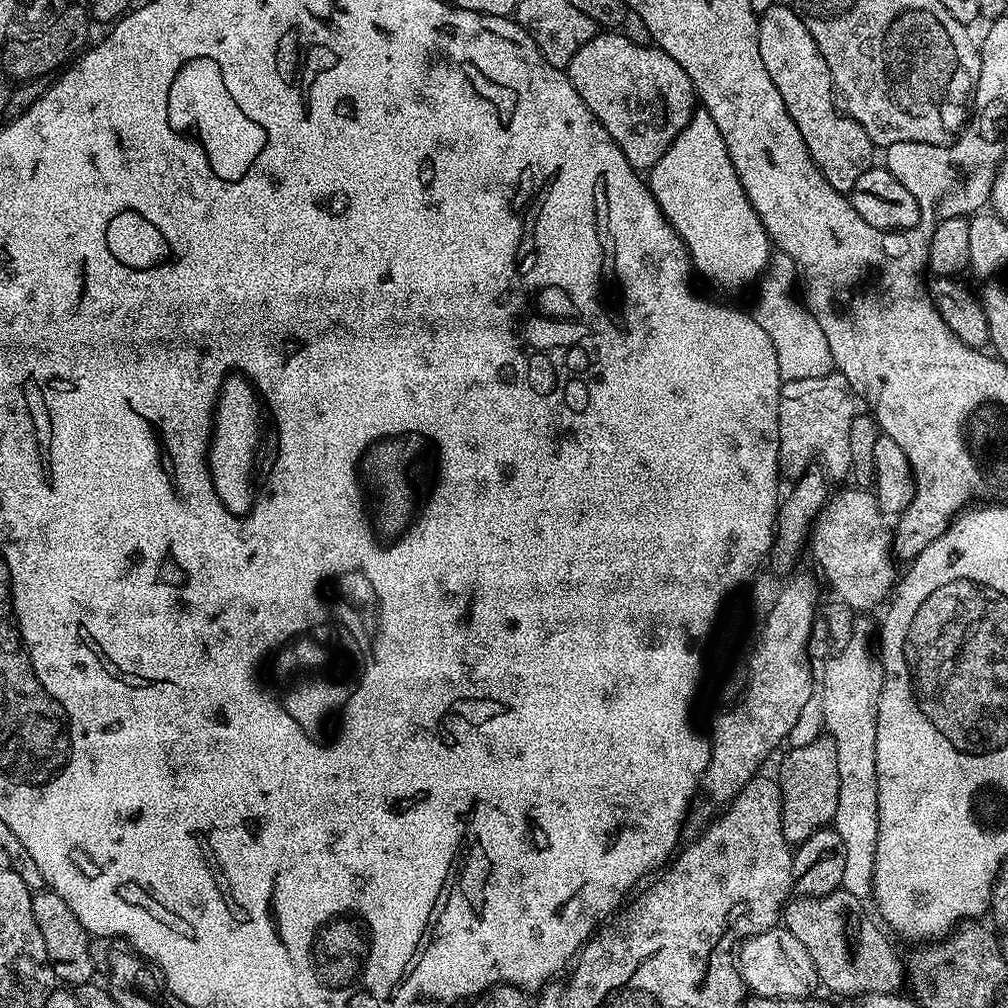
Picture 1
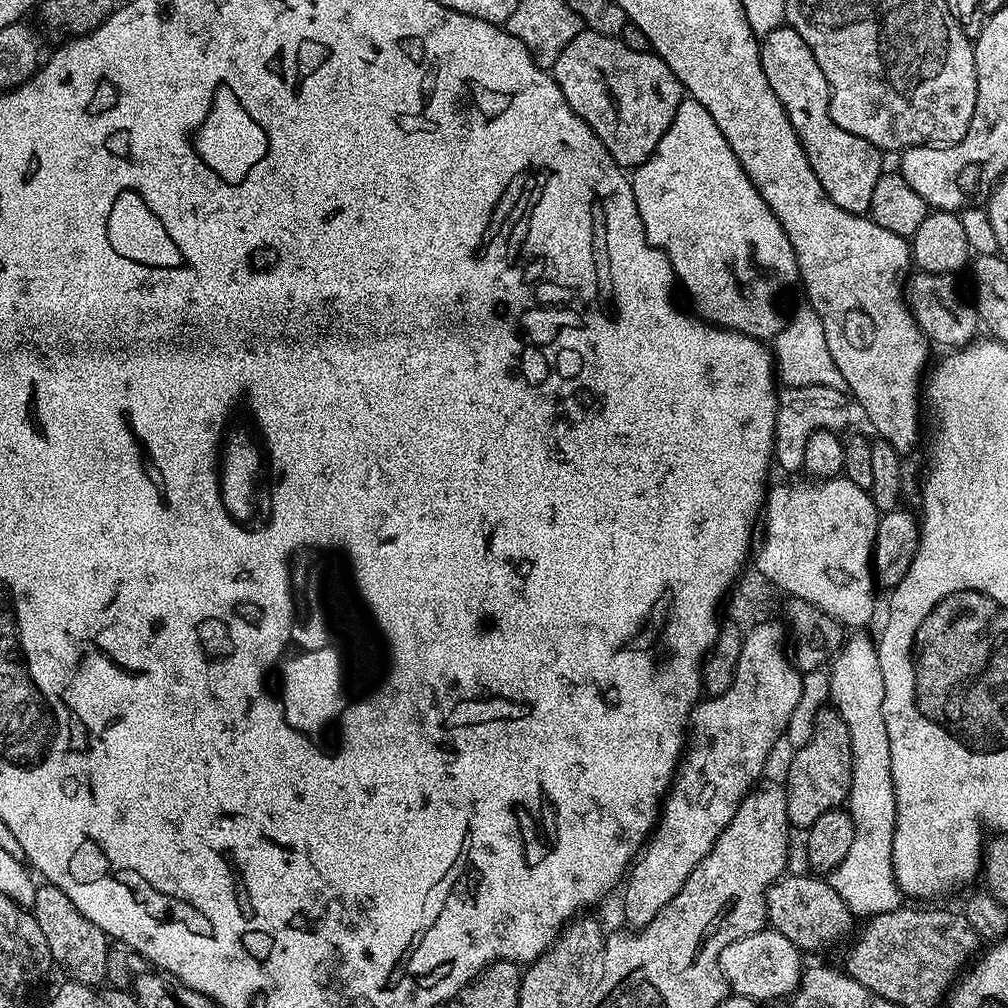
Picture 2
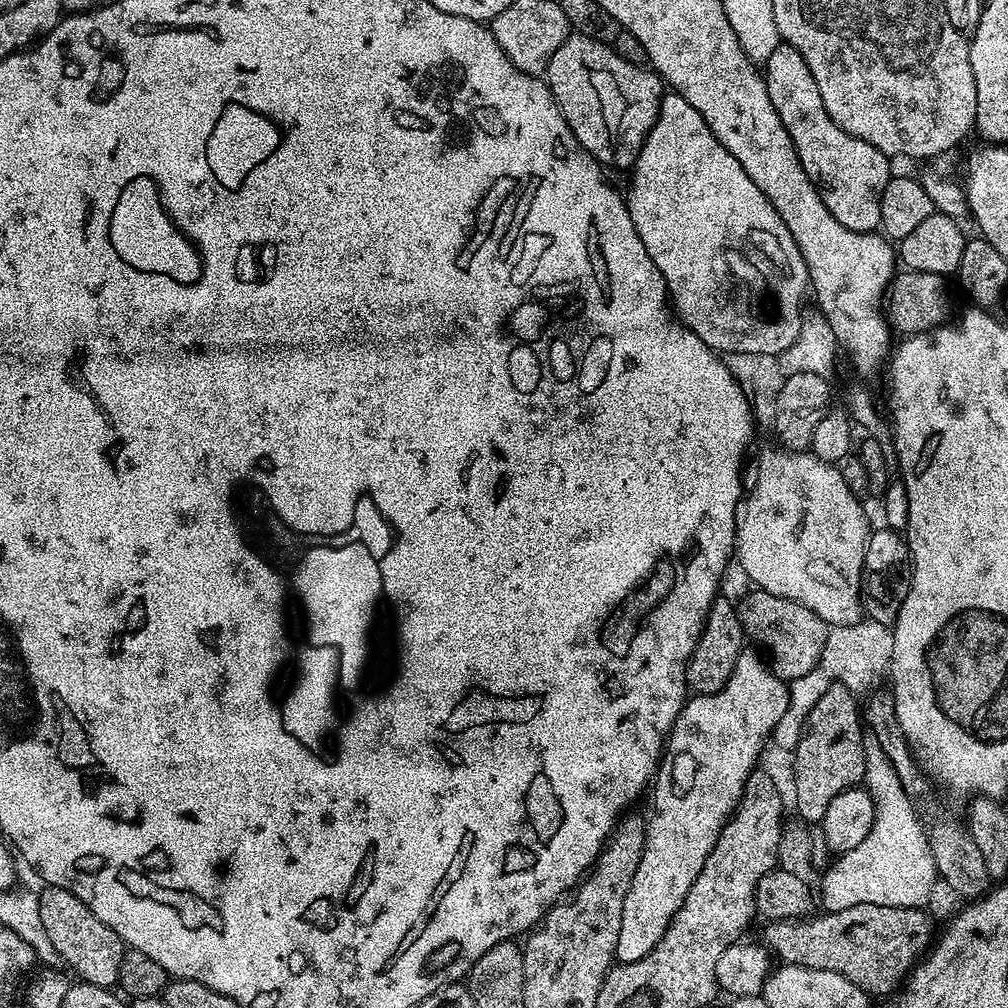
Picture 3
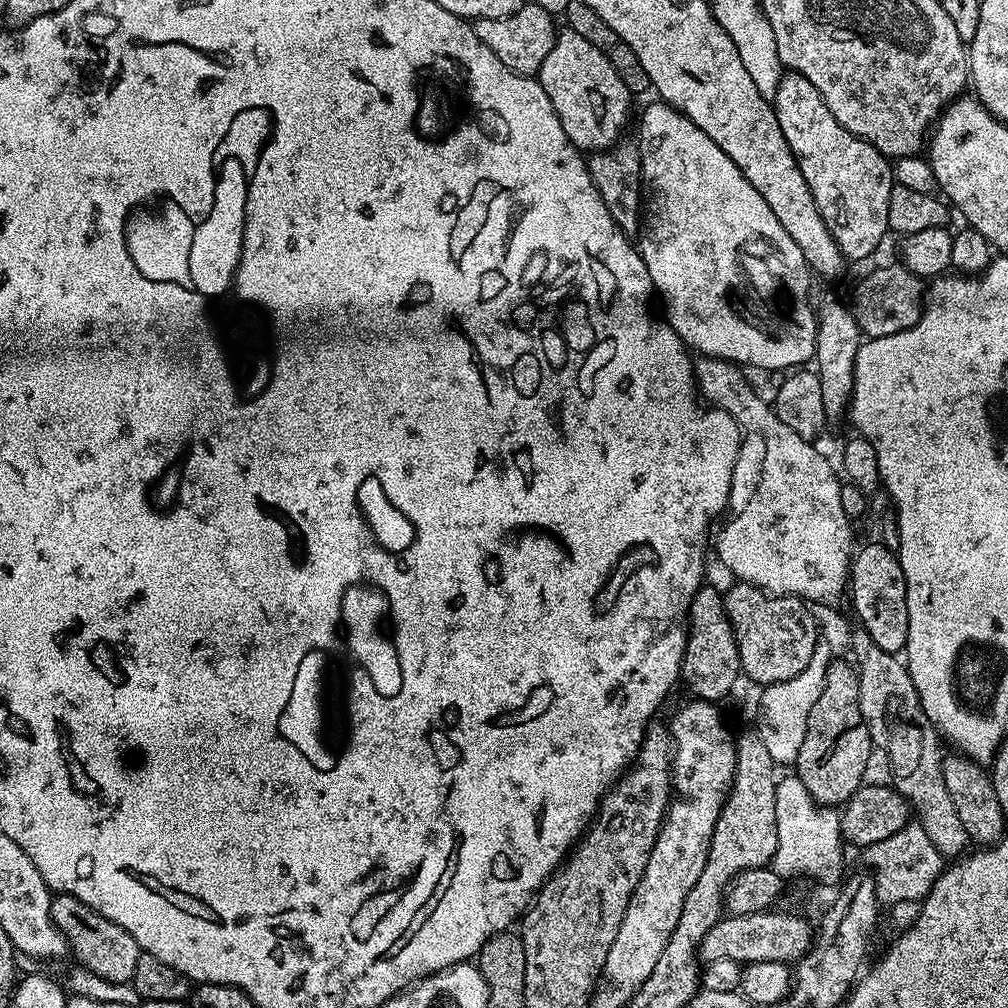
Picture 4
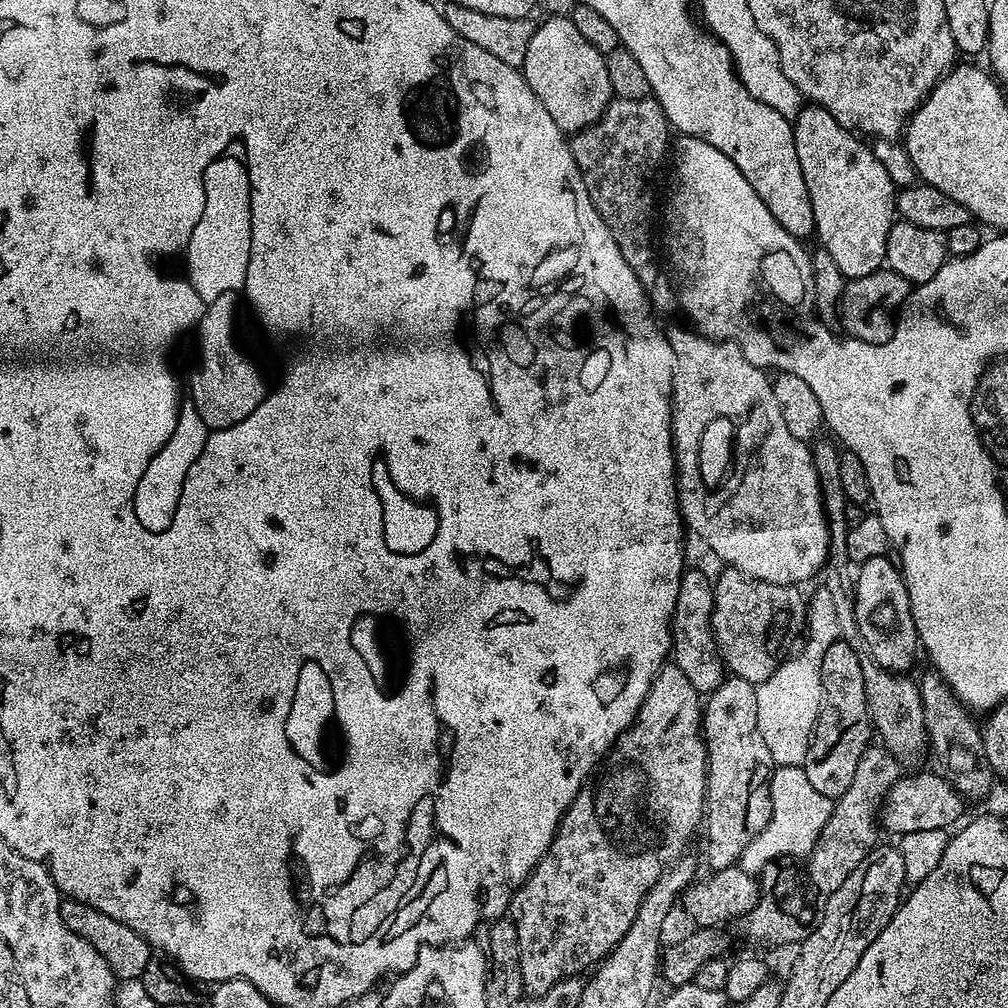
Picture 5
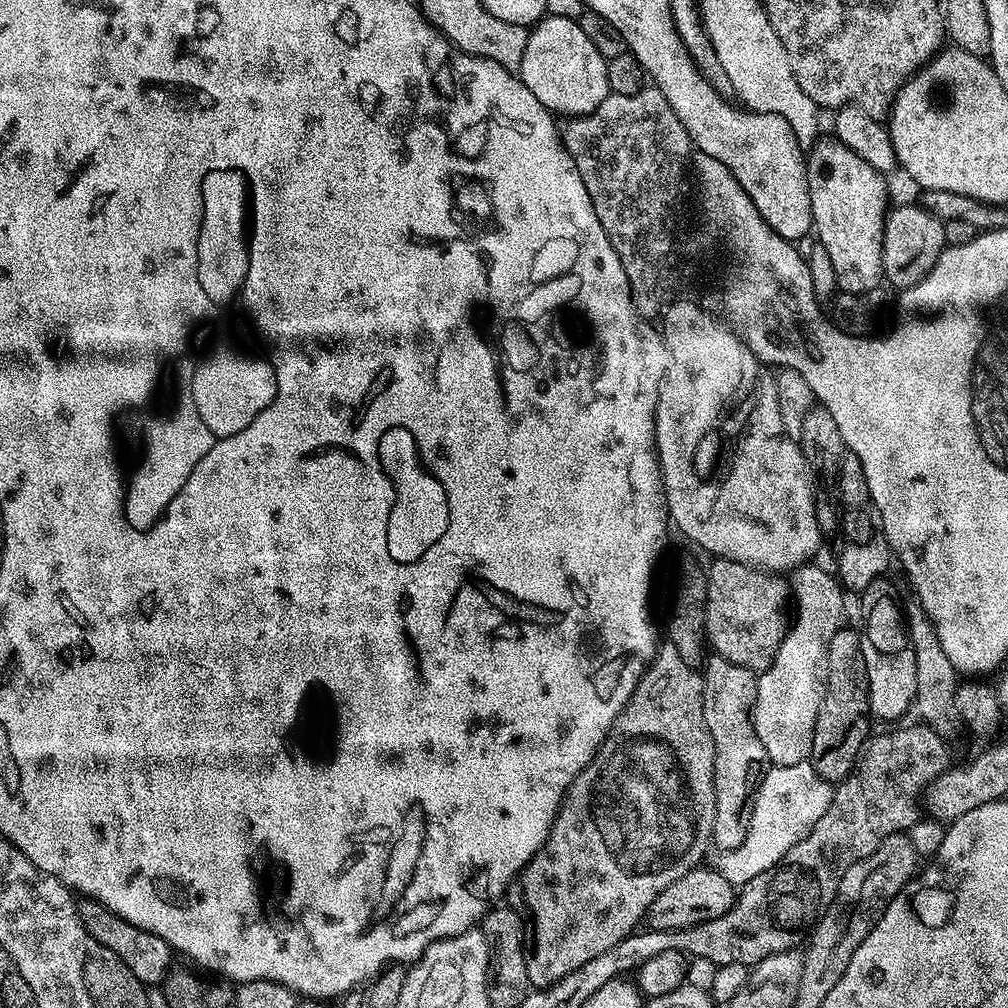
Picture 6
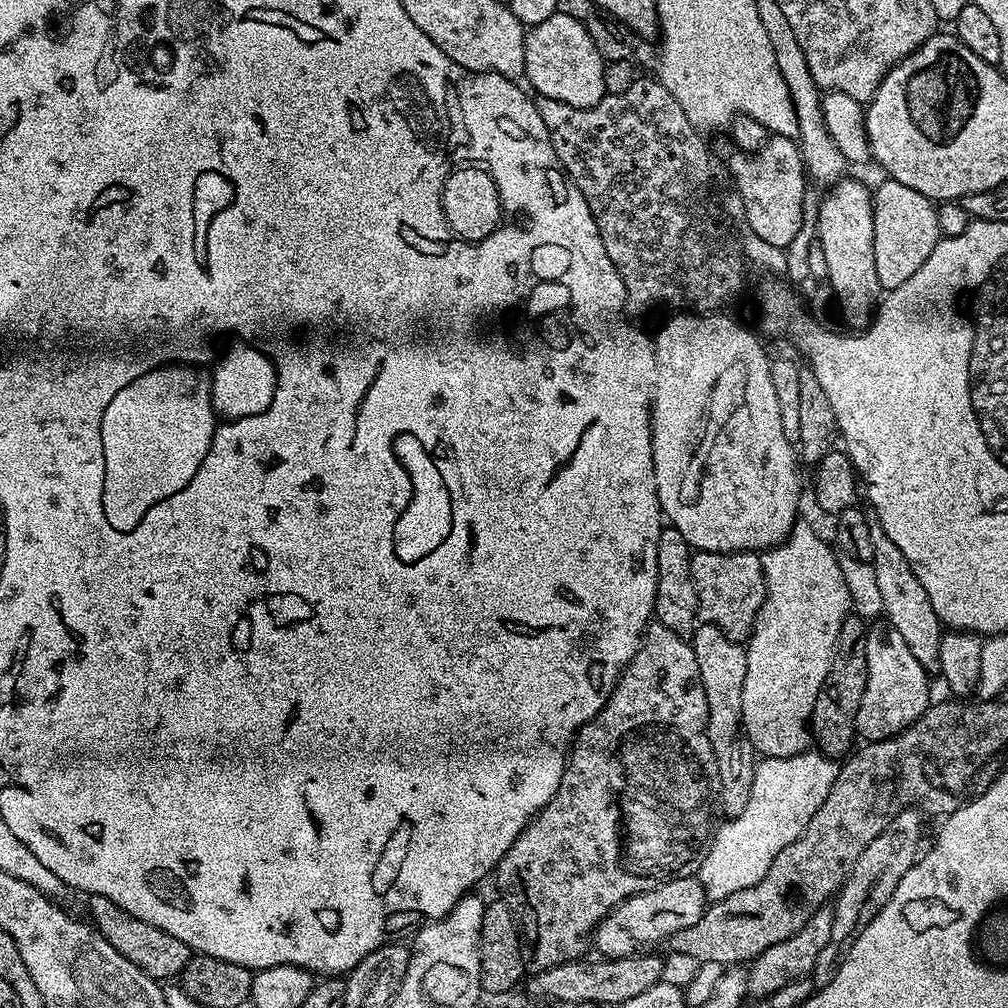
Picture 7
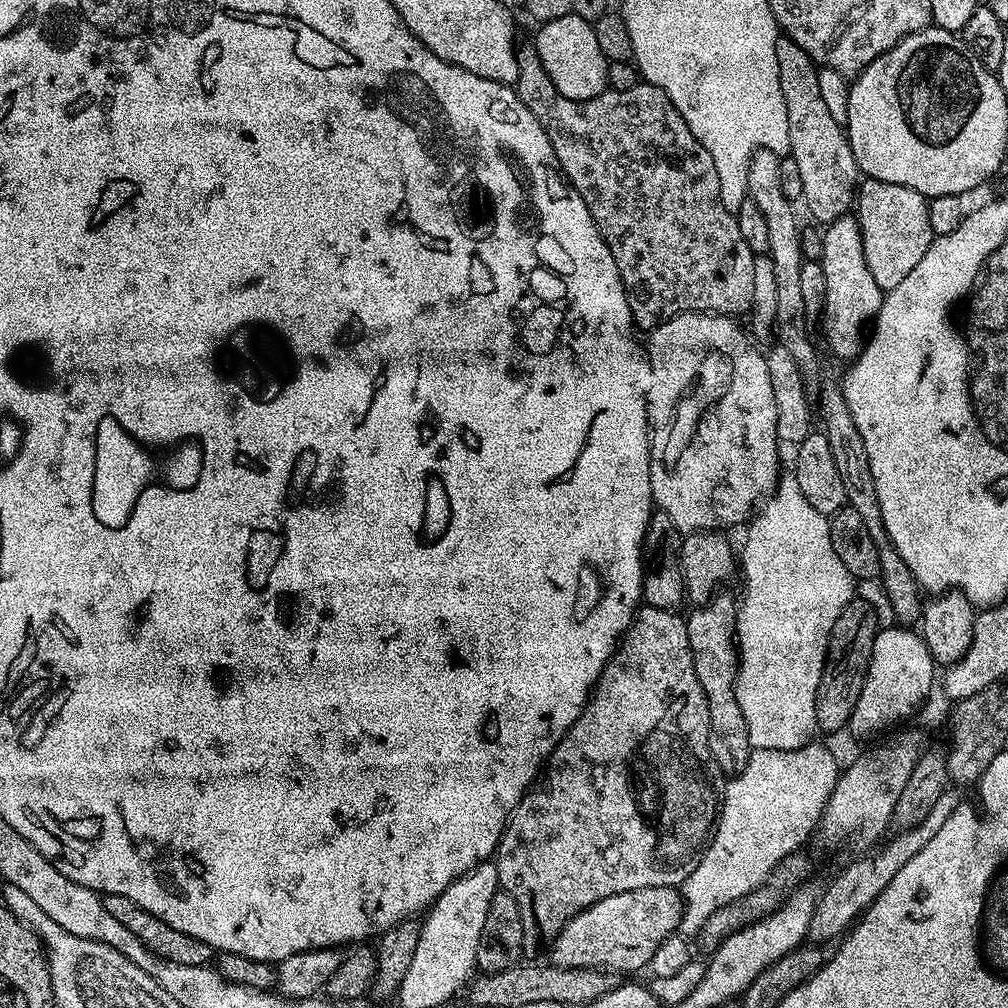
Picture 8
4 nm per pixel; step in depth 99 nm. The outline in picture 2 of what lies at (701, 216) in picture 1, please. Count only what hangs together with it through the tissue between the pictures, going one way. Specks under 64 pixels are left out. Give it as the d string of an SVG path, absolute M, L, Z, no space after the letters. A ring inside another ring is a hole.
M691 98L681 102L674 112L674 122L662 134L662 142L646 162L634 169L630 179L646 238L670 258L673 277L688 291L695 315L717 328L731 328L761 342L775 338L786 323L776 299L784 288L797 283L796 255L786 230L750 182L742 162L718 130L718 122L710 118L710 110Z

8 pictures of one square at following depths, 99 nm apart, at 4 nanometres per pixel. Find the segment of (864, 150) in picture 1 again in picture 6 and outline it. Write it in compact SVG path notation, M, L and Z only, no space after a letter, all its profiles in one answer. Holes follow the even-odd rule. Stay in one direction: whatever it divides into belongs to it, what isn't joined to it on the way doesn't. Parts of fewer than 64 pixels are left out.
M835 138L817 139L806 156L808 174L808 193L812 207L812 222L815 239L830 254L830 262L834 266L836 286L840 292L875 293L875 288L884 280L882 266L882 238L884 237L884 217L890 211L888 204L888 188L884 185L885 177L870 162L858 158L854 150Z

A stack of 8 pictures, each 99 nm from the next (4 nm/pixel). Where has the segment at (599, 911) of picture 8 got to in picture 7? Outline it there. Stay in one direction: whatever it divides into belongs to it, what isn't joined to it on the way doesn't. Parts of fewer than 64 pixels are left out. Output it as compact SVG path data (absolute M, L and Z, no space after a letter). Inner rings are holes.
M680 876L677 880L665 880L651 892L639 892L638 895L623 900L608 919L600 925L595 937L594 948L604 958L631 956L637 950L644 950L647 944L667 941L668 937L694 926L702 918L704 909L710 901L704 894L696 876Z

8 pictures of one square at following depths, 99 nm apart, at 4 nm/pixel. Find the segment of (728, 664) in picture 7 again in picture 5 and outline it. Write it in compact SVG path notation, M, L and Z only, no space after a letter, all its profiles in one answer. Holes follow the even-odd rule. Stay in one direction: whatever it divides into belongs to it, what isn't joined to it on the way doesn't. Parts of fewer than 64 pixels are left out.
M729 675L718 690L707 693L702 708L702 735L706 741L706 828L709 869L730 868L739 861L754 837L770 822L770 782L774 765L770 749L758 730L756 685Z

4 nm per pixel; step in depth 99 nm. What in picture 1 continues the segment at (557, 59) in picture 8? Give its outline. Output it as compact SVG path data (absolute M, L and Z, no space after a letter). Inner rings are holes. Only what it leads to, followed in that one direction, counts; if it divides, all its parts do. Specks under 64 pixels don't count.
M616 30L601 31L593 40L586 42L578 54L568 63L567 74L574 90L590 106L594 118L602 122L602 126L614 138L616 145L626 154L630 166L637 170L653 168L666 154L670 142L678 138L678 134L690 122L694 109L698 104L698 97L692 88L690 78L670 54L666 54L655 46L635 45Z

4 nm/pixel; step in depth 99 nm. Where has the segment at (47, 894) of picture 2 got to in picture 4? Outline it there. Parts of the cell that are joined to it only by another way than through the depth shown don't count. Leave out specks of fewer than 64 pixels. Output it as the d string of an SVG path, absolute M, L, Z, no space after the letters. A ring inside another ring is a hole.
M63 894L53 895L50 902L50 918L54 926L66 938L69 953L74 957L75 963L79 967L90 970L98 978L105 979L106 982L127 984L134 974L134 966L138 966L138 958L142 955L138 942L122 930L114 922L102 918L86 902L78 902L78 898Z

